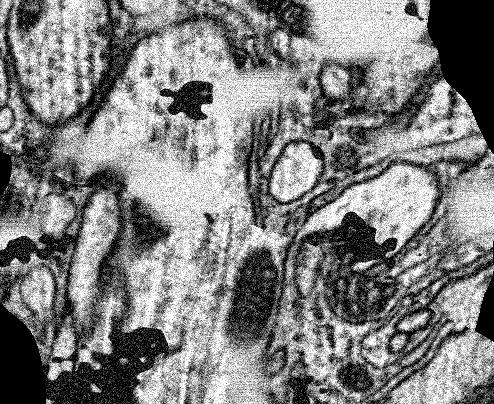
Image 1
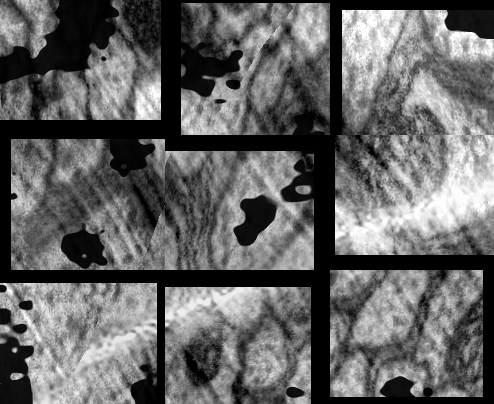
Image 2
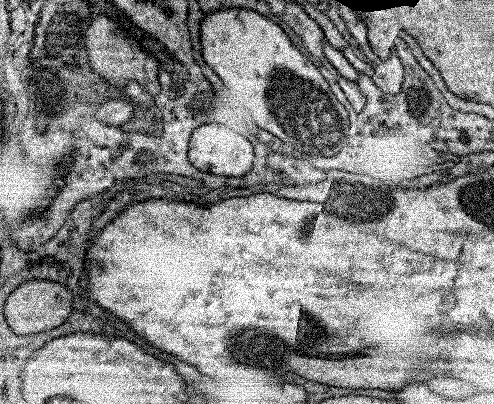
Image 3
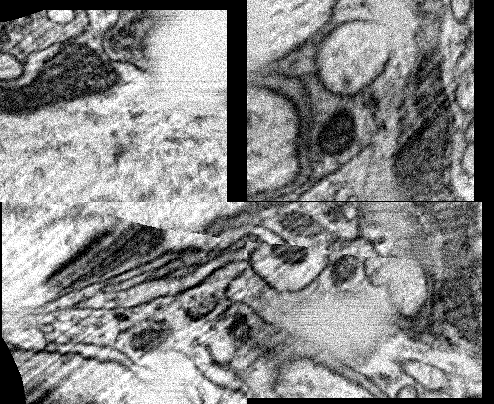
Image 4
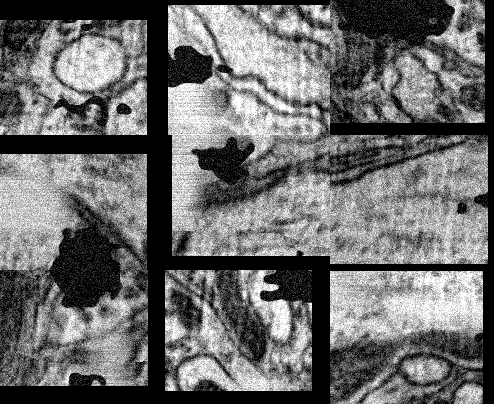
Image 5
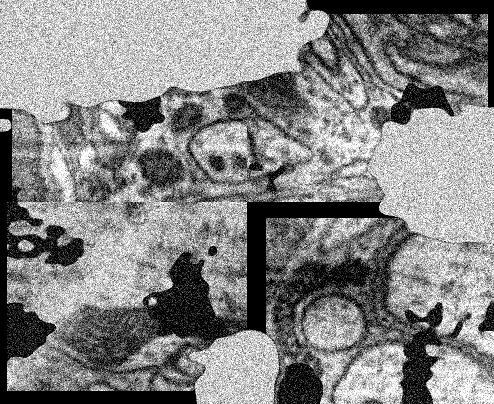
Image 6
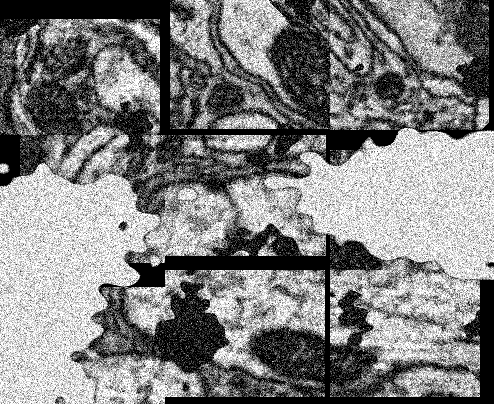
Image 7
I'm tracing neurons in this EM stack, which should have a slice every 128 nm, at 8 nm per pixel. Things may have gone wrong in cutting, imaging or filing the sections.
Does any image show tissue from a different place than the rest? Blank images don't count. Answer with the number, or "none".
2

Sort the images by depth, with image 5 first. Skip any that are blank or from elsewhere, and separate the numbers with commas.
5, 4, 6, 7, 3, 1

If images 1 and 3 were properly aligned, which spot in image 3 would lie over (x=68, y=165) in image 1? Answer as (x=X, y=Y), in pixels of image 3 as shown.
(x=209, y=381)

